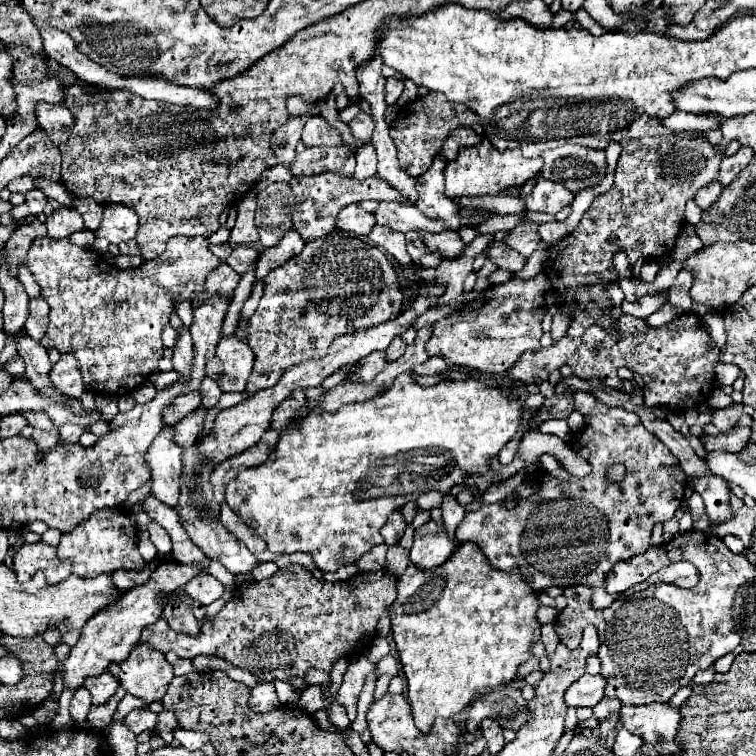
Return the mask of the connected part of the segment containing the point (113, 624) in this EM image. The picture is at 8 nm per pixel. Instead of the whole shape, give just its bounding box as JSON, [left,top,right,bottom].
[62,561,198,689]

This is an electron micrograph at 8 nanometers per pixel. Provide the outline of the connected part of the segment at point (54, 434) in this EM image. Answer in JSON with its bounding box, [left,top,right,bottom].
[32,429,58,453]

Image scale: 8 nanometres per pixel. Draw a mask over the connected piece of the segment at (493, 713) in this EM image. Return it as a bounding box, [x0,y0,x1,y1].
[466,687,532,733]

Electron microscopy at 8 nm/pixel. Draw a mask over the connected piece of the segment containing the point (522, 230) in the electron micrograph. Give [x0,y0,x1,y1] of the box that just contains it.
[502,223,540,257]

